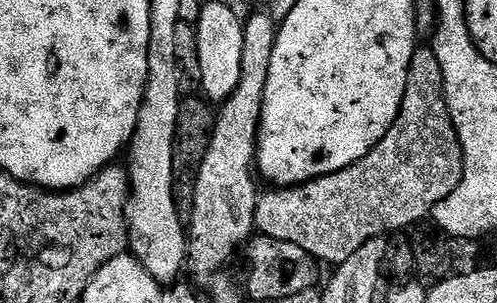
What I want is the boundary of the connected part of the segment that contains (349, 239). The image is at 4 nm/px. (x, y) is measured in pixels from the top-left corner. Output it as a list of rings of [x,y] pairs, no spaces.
[[[415,48],[402,109],[388,135],[352,167],[303,185],[274,187],[258,199],[254,224],[263,237],[304,247],[319,262],[337,263],[368,239],[386,237],[425,222],[436,203],[448,199],[462,178],[464,159],[446,102],[444,75],[433,48]]]

